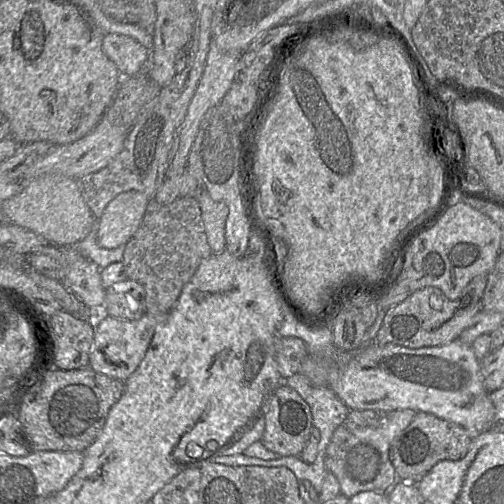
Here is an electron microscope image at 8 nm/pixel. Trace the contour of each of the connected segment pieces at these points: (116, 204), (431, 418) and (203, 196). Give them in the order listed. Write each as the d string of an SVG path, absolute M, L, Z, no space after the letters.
M138 191L113 198L96 220L98 245L106 249L125 245L140 226L148 202L149 198Z
M416 412L411 423L393 440L389 459L398 480L417 484L438 462L464 458L472 440L473 435L463 427L430 413Z
M202 189L196 199L200 205L207 241L213 254L225 251L225 224L229 211L227 205L212 199L206 189Z

